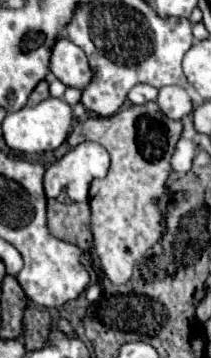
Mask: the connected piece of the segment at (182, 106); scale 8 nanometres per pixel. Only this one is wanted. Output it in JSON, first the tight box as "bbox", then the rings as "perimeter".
{"bbox":[157,85,191,121],"perimeter":[[[177,85],[161,87],[157,105],[169,119],[175,119],[175,121],[181,121],[185,115],[191,113],[191,97],[183,87],[177,87]]]}

